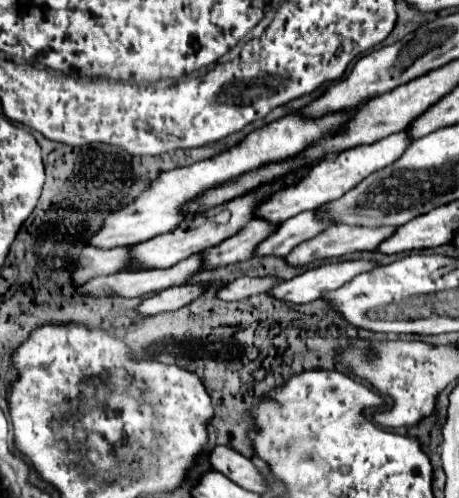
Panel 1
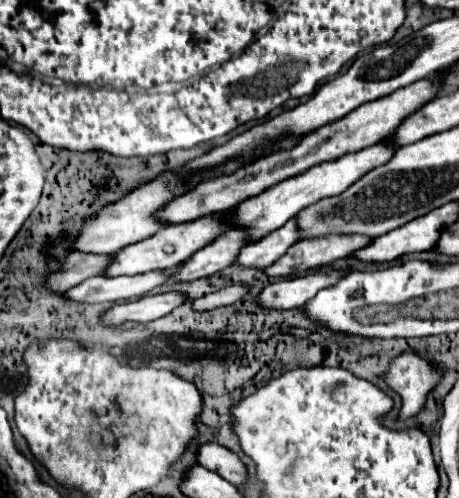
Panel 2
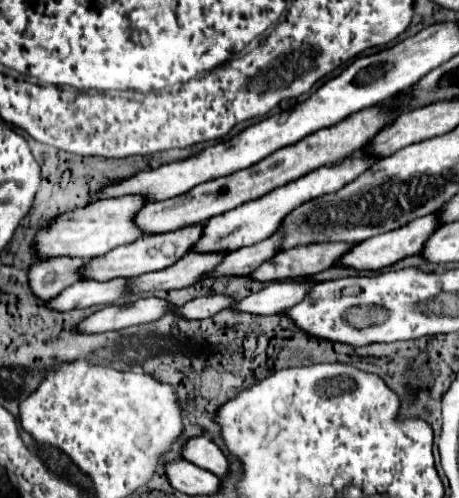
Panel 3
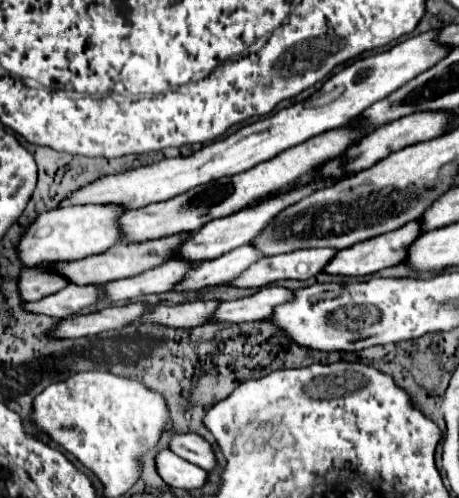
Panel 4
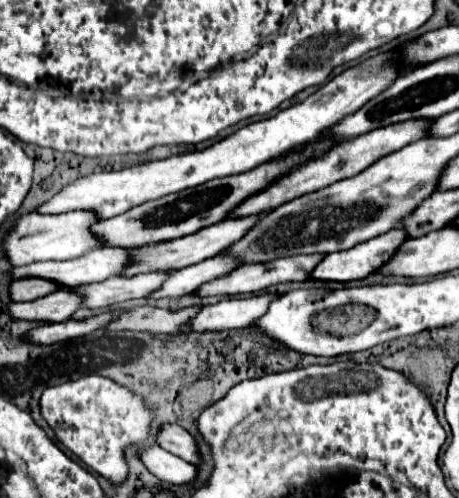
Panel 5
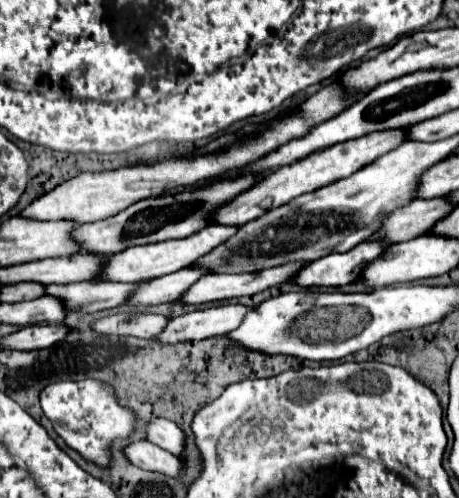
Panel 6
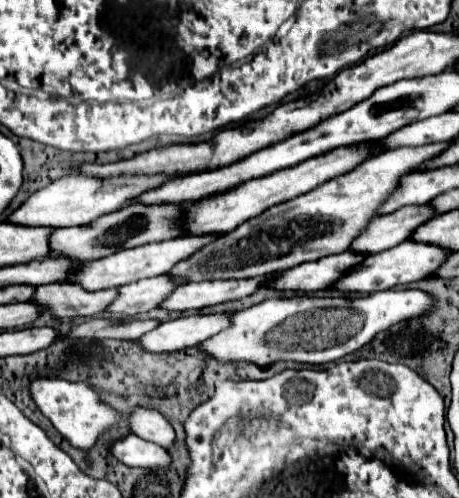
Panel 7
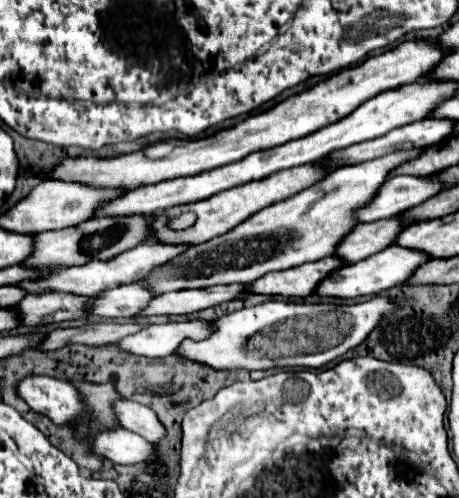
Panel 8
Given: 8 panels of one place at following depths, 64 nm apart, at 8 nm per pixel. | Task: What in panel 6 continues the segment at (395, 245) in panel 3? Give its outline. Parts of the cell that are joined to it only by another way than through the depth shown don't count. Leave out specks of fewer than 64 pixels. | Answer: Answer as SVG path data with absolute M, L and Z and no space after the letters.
M364 242L352 248L352 252L324 256L314 262L306 262L304 270L296 274L294 284L302 288L328 288L328 286L344 286L354 282L360 276L360 270L376 260L386 250L384 242Z

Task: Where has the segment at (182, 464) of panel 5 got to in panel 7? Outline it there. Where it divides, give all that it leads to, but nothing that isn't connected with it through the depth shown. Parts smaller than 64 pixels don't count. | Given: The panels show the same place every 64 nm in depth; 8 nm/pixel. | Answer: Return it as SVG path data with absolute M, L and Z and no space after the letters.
M128 434L114 444L110 444L110 454L120 460L126 466L142 466L142 468L154 468L154 466L166 466L170 460L168 452L148 440L138 438L136 434Z

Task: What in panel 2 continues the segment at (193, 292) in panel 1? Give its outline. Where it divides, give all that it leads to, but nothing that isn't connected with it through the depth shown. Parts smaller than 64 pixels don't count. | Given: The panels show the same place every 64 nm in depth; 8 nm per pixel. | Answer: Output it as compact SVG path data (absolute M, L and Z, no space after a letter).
M180 292L144 296L128 304L114 304L100 316L100 322L104 326L120 326L124 322L152 322L156 318L170 314L182 302L184 296Z

